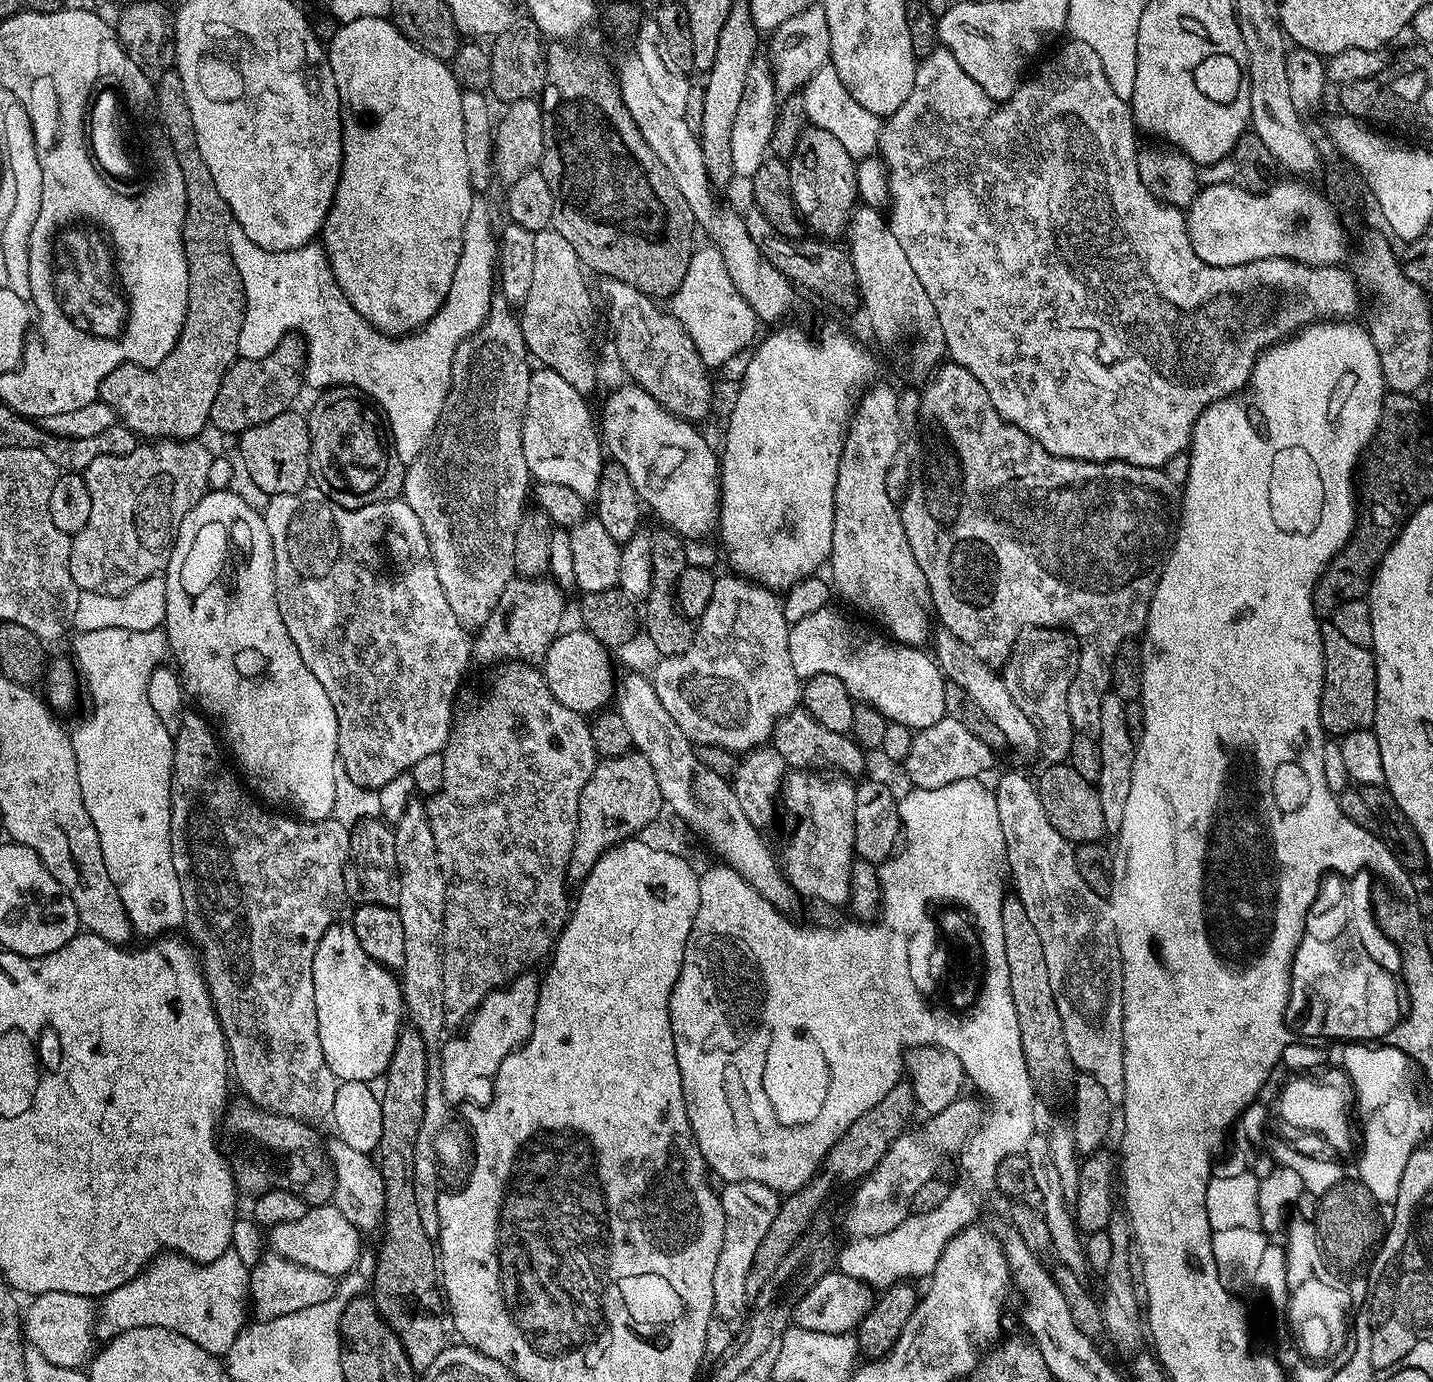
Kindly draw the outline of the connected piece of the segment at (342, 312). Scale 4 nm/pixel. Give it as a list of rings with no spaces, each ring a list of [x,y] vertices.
[[[474,198],[470,202],[470,214],[466,218],[466,230],[462,234],[462,254],[458,258],[458,270],[454,270],[454,282],[450,282],[450,294],[446,294],[446,298],[440,307],[439,316],[430,318],[430,322],[426,322],[423,328],[418,328],[414,332],[407,334],[389,334],[380,332],[372,327],[369,320],[363,320],[358,314],[358,310],[354,310],[354,306],[350,306],[350,302],[344,297],[343,290],[336,285],[336,279],[332,273],[332,267],[328,264],[328,253],[324,251],[324,245],[320,242],[313,242],[302,246],[298,250],[286,250],[285,252],[267,252],[262,250],[254,242],[250,242],[250,238],[246,238],[246,234],[234,222],[228,231],[228,252],[234,258],[234,266],[238,266],[238,274],[242,274],[242,282],[244,283],[244,297],[246,298],[246,306],[244,307],[244,321],[242,322],[242,334],[238,334],[238,353],[245,360],[257,360],[258,358],[266,358],[278,346],[278,342],[286,334],[299,334],[306,341],[306,384],[315,390],[323,390],[325,388],[335,388],[337,386],[347,386],[350,388],[359,388],[360,391],[367,394],[369,400],[375,402],[380,411],[384,413],[388,428],[392,432],[392,441],[398,450],[398,458],[407,466],[412,463],[414,458],[418,458],[418,454],[428,444],[428,437],[433,428],[436,427],[438,418],[442,414],[442,406],[446,402],[446,394],[452,385],[452,359],[456,353],[456,347],[470,334],[474,334],[488,320],[488,312],[492,309],[492,301],[494,293],[498,288],[498,232],[494,227],[492,229],[492,212],[488,209],[488,204],[484,198]]]

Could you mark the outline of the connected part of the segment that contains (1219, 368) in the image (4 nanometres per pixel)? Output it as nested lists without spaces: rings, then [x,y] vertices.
[[[1069,39],[1067,43],[1062,45],[1037,70],[1036,76],[1030,77],[1031,75],[1029,75],[1017,87],[1016,93],[1009,100],[1003,102],[990,99],[982,90],[982,86],[978,86],[978,82],[974,82],[974,78],[970,78],[970,74],[966,74],[966,70],[962,70],[962,66],[958,66],[958,60],[954,58],[954,54],[950,54],[948,48],[937,46],[931,54],[923,57],[916,66],[914,90],[910,90],[910,98],[906,98],[906,102],[902,102],[899,110],[883,121],[880,129],[878,156],[879,159],[883,160],[884,167],[888,169],[888,198],[890,209],[892,208],[892,213],[889,211],[886,219],[894,238],[898,238],[902,250],[906,250],[906,258],[910,258],[910,266],[914,269],[914,274],[918,274],[918,282],[922,282],[926,294],[930,294],[930,302],[934,302],[938,322],[942,322],[944,347],[951,363],[970,370],[970,374],[974,374],[974,378],[978,378],[978,382],[982,382],[986,394],[990,394],[990,402],[994,402],[994,410],[998,410],[1002,419],[1018,426],[1018,430],[1030,434],[1046,451],[1055,456],[1070,458],[1071,460],[1121,460],[1127,464],[1142,466],[1143,468],[1164,468],[1179,452],[1180,455],[1187,453],[1192,443],[1194,422],[1200,417],[1202,410],[1206,410],[1214,402],[1225,400],[1227,396],[1235,396],[1237,392],[1248,385],[1248,379],[1254,370],[1256,360],[1267,348],[1271,348],[1273,344],[1279,344],[1281,340],[1295,336],[1301,328],[1307,328],[1309,324],[1315,324],[1325,318],[1355,317],[1352,315],[1355,314],[1356,307],[1360,304],[1361,293],[1358,291],[1353,273],[1351,271],[1343,272],[1345,269],[1340,266],[1311,268],[1309,264],[1299,264],[1297,260],[1287,260],[1281,256],[1246,262],[1242,266],[1210,266],[1206,262],[1202,262],[1202,258],[1198,258],[1198,254],[1194,254],[1194,246],[1190,246],[1190,234],[1188,233],[1188,221],[1185,213],[1174,206],[1163,204],[1161,200],[1154,198],[1154,194],[1150,194],[1150,190],[1146,190],[1146,186],[1142,186],[1142,178],[1138,174],[1138,162],[1136,161],[1138,129],[1132,118],[1131,107],[1125,100],[1118,98],[1118,94],[1114,94],[1114,89],[1110,87],[1110,81],[1106,78],[1106,70],[1102,70],[1102,62],[1098,62],[1098,54],[1094,54],[1094,50],[1090,50],[1090,46],[1086,46],[1086,42],[1081,40]]]

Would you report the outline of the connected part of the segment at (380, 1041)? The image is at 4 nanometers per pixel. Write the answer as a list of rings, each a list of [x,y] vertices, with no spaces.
[[[348,922],[334,923],[326,930],[326,934],[318,942],[318,950],[314,950],[312,974],[314,976],[314,1006],[318,1014],[318,1034],[322,1042],[322,1054],[326,1058],[330,1070],[334,1070],[337,1081],[372,1082],[375,1076],[376,1079],[383,1077],[384,1073],[388,1071],[388,1064],[391,1062],[392,1055],[394,1054],[396,1039],[399,1038],[402,1025],[406,1020],[404,996],[400,992],[399,979],[389,969],[383,968],[378,962],[374,962],[374,958],[370,958],[370,954],[366,954],[366,950],[362,950],[362,946],[358,946],[358,938],[354,934],[351,923]]]

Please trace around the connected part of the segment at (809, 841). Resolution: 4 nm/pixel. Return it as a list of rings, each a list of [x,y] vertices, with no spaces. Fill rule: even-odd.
[[[792,770],[787,773],[782,785],[782,804],[796,815],[792,841],[784,848],[784,860],[782,856],[782,871],[792,883],[792,889],[801,897],[813,896],[824,904],[847,905],[851,894],[852,864],[857,859],[854,846],[856,784],[843,774],[825,774],[820,770]]]

